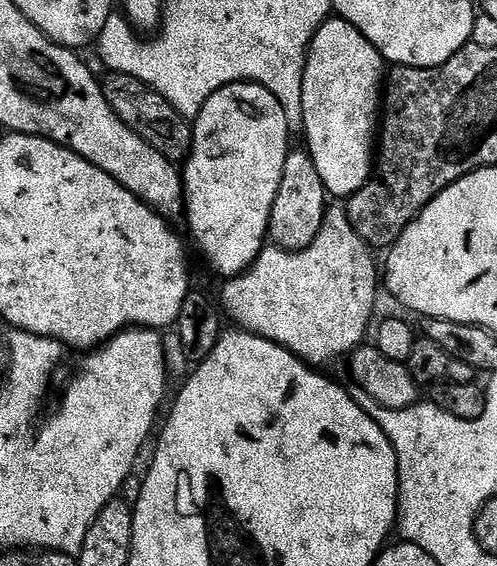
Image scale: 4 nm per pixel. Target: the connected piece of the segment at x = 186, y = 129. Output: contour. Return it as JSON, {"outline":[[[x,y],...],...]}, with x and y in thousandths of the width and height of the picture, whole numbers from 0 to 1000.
{"outline":[[[223,127],[205,143],[205,152],[219,187],[227,187],[235,208],[243,208],[243,216],[252,216],[252,223],[260,223],[268,237],[300,251],[300,258],[308,258],[316,272],[354,286],[374,284],[384,269],[386,221],[362,198],[348,194],[348,187],[340,187],[332,173],[324,173],[316,159],[292,152],[292,145],[276,138],[260,138],[260,131],[241,127]]]}

